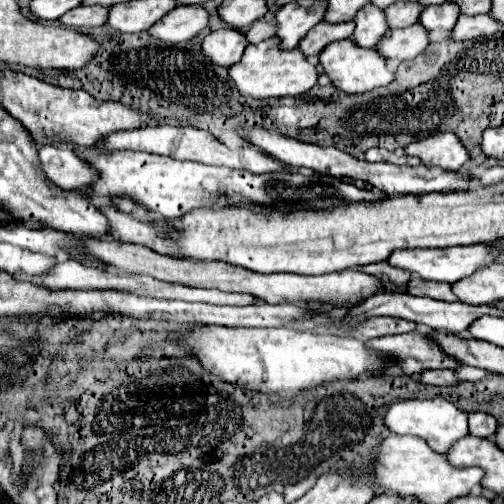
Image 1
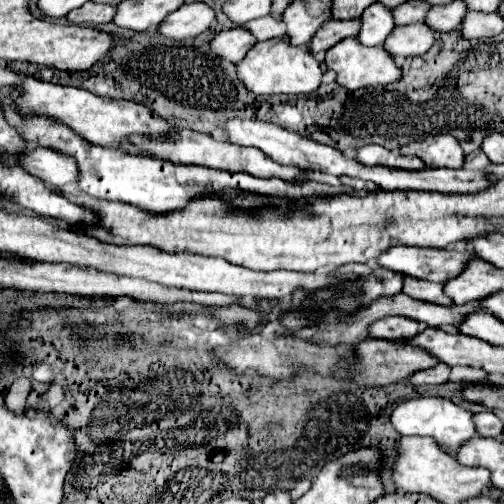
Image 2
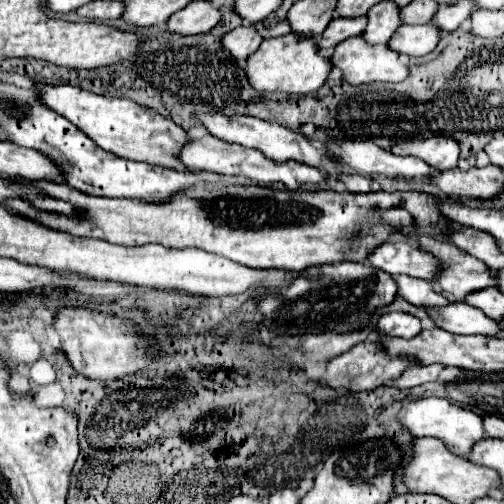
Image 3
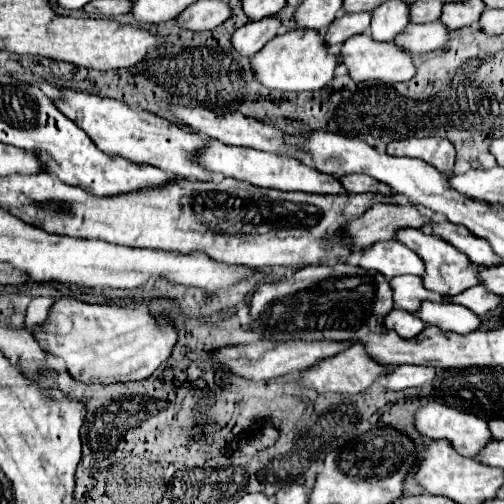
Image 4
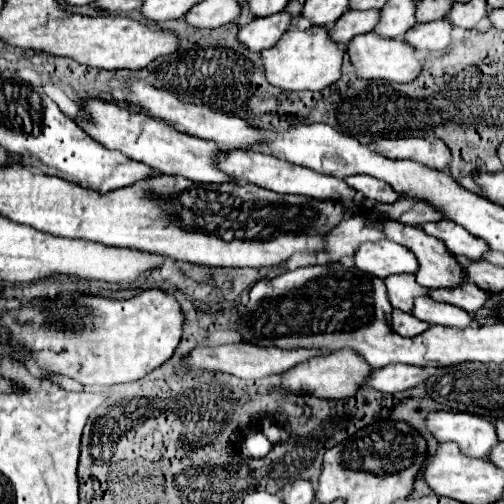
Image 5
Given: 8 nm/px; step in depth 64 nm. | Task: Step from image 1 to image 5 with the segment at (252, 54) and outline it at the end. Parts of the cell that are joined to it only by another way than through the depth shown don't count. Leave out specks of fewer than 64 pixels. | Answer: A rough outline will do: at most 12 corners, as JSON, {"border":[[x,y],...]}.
{"border":[[326,26],[288,30],[262,52],[282,90],[324,90],[346,48]]}

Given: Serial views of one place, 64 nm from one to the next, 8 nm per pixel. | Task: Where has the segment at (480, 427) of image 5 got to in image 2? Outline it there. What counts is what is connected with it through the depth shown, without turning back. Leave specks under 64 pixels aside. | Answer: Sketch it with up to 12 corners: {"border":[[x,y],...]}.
{"border":[[412,398],[390,416],[402,436],[444,452],[478,436],[474,414],[448,398]]}

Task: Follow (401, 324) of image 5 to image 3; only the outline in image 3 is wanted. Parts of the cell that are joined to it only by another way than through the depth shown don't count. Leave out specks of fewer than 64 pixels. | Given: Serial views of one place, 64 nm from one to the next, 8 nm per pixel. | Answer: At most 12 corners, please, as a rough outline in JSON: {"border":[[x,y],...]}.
{"border":[[406,312],[382,314],[378,328],[386,336],[412,338],[420,320]]}

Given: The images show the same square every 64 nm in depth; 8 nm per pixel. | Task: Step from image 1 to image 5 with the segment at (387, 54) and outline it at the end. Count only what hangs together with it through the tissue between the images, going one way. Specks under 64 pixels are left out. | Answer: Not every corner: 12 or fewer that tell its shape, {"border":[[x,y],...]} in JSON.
{"border":[[446,18],[416,24],[406,42],[416,50],[444,50],[452,40]]}

